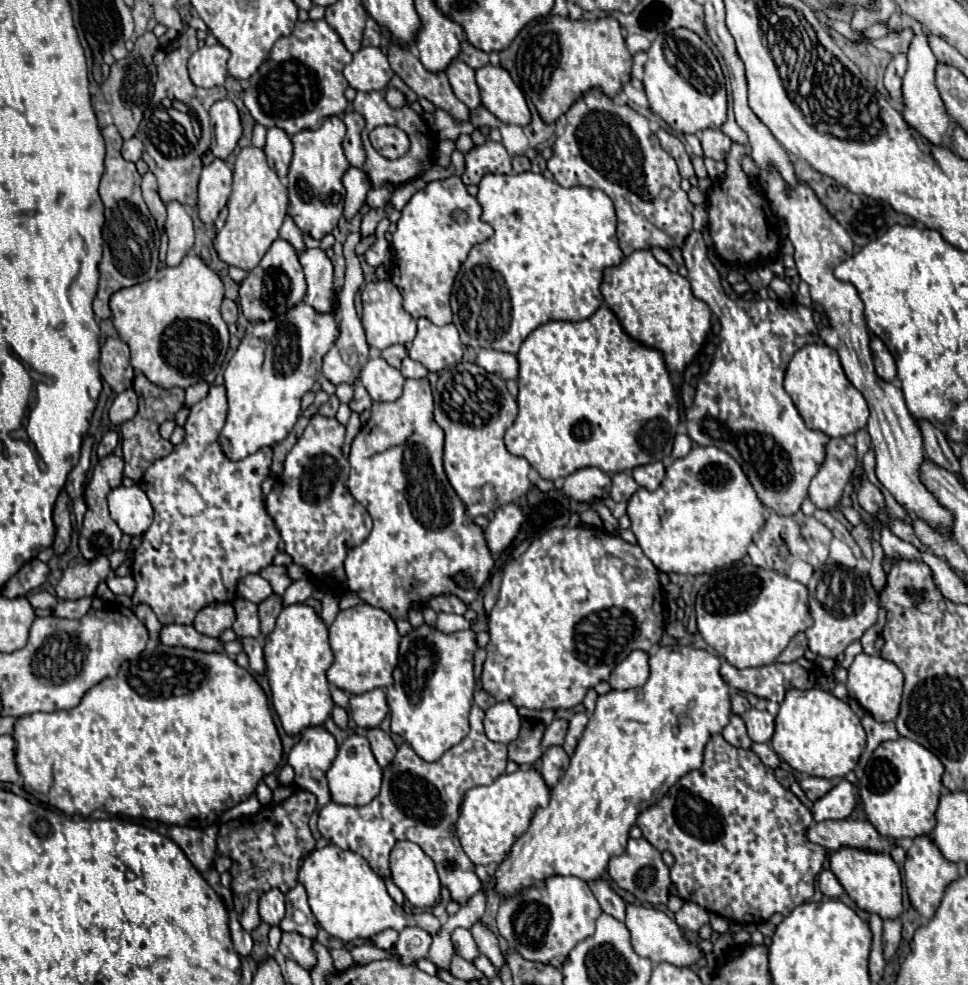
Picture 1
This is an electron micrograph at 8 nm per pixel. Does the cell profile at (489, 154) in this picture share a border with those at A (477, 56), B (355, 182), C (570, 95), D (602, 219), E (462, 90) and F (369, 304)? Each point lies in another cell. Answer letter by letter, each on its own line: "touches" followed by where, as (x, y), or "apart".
A: apart
B: apart
C: apart
D: touches (493, 173)
E: apart
F: apart

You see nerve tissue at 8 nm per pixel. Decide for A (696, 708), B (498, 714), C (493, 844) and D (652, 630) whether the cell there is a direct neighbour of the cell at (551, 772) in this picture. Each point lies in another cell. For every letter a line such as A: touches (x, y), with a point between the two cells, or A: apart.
A: touches (562, 774)
B: apart
C: touches (544, 780)
D: apart

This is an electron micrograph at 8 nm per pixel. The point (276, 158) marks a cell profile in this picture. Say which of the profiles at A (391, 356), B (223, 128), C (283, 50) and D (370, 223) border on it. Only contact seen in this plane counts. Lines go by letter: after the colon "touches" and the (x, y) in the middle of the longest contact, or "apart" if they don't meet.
A: apart
B: apart
C: touches (280, 129)
D: apart

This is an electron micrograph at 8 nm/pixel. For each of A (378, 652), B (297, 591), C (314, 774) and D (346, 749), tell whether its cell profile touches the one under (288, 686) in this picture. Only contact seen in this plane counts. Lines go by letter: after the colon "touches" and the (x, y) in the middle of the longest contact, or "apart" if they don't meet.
A: touches (333, 656)
B: touches (294, 603)
C: touches (309, 727)
D: apart

